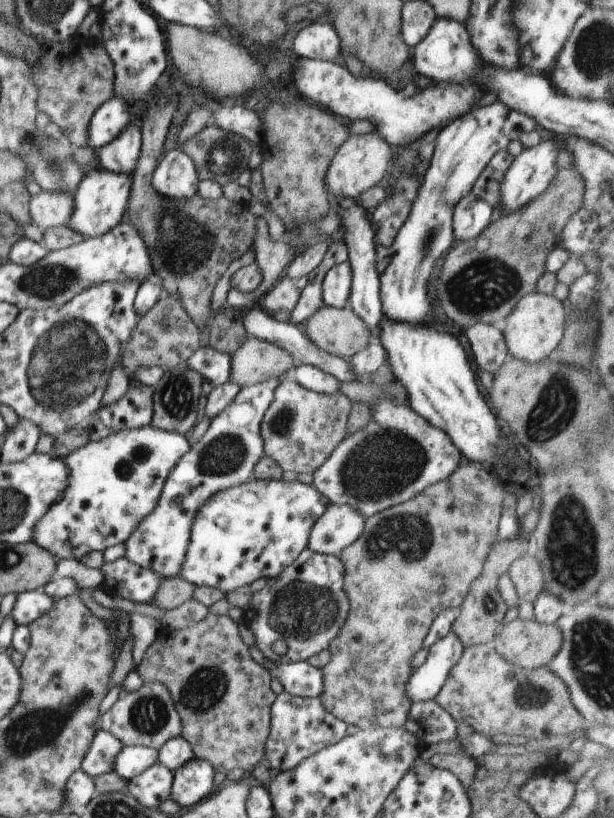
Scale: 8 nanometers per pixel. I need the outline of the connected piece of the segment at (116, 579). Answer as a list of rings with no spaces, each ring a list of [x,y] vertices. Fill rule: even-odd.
[[[125,556],[105,562],[99,569],[105,578],[99,589],[112,597],[130,599],[130,602],[154,604],[156,593],[163,581],[158,573],[135,565]]]

